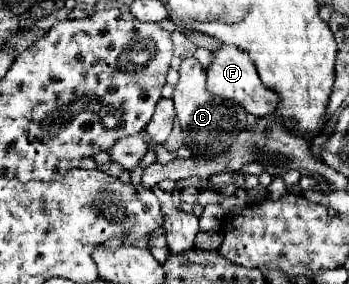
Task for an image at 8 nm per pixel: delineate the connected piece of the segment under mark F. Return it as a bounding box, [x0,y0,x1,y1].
[207,45,279,117]

